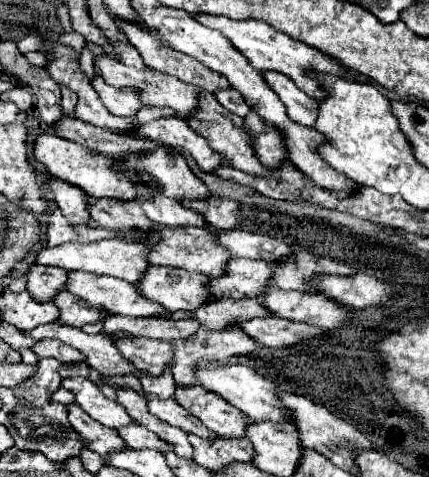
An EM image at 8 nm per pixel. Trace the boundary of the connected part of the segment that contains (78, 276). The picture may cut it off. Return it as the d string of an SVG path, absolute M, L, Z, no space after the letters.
M69 271L67 281L65 281L65 289L67 289L69 293L73 293L75 297L79 297L79 299L83 299L83 301L95 305L95 307L103 307L103 309L107 309L109 313L115 313L115 315L161 317L161 315L167 313L161 305L157 305L157 303L153 303L153 301L141 297L141 295L133 289L131 283L127 283L127 281L123 281L123 279L117 279L117 277L111 277L111 275L97 275L97 273L85 273L85 271Z

